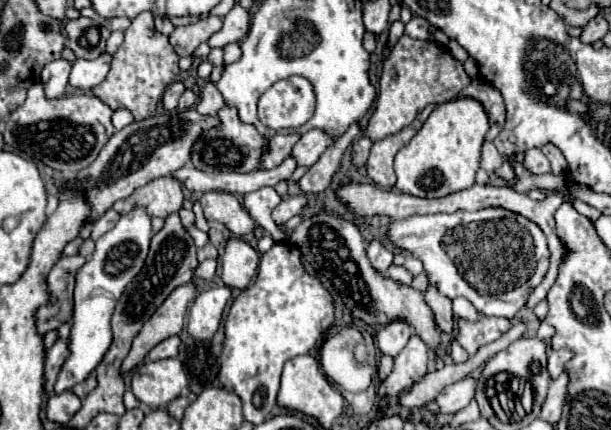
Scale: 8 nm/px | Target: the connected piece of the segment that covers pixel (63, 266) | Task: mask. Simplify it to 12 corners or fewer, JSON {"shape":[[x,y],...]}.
{"shape":[[60,257],[48,275],[50,303],[38,333],[72,319],[72,291],[84,257]]}

